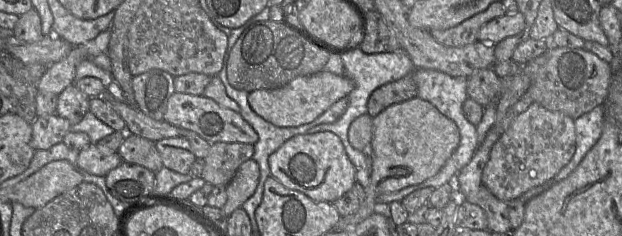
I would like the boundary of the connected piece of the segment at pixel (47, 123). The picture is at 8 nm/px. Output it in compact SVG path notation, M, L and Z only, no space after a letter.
M57 114L39 116L31 127L30 145L35 151L46 150L62 142L64 136L71 131L70 122Z

